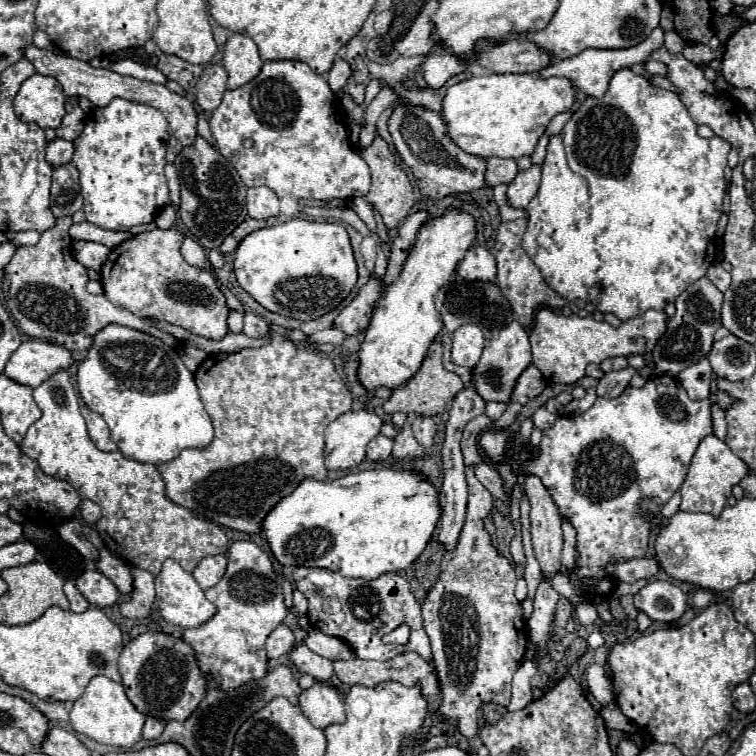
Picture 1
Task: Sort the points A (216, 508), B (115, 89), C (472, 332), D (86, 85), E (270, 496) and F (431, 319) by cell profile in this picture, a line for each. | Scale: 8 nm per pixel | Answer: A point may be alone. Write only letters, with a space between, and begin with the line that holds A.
A E
B D
C
F

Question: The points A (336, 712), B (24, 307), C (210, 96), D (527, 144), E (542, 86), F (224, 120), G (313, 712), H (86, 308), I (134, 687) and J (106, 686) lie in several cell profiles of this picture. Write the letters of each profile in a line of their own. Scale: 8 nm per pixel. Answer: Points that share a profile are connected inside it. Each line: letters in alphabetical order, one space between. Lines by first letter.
A G
B H
C
D E
F
I
J

